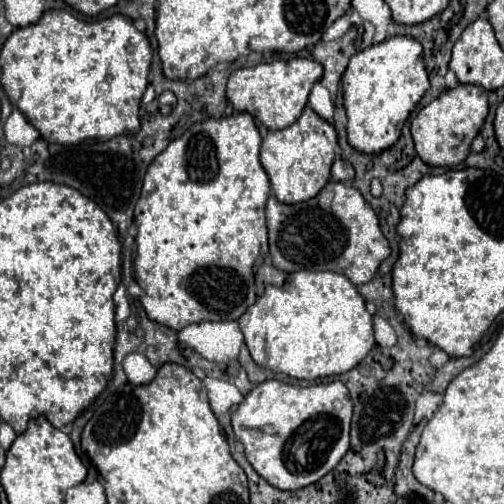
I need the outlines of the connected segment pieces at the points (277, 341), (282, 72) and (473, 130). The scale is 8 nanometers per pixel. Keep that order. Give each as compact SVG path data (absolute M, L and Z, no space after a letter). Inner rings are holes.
M302 270L288 274L282 286L266 286L264 296L260 296L254 306L250 306L250 310L238 320L238 324L256 364L272 372L288 374L295 380L316 380L344 374L358 366L374 346L372 316L366 310L364 298L346 276L336 272Z
M290 58L290 60L274 60L268 64L258 64L252 68L234 70L228 78L228 100L240 112L250 112L260 124L270 130L280 130L294 124L306 102L312 86L322 78L322 64L308 58Z
M458 84L452 90L444 90L436 100L424 106L412 120L412 138L418 156L428 166L456 166L466 160L472 140L478 136L488 114L488 94L474 84Z

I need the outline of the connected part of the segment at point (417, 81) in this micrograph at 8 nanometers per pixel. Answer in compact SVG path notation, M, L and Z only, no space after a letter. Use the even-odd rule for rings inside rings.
M390 36L380 44L372 44L350 58L342 84L350 146L364 154L378 154L394 146L412 108L430 88L422 44L410 36Z

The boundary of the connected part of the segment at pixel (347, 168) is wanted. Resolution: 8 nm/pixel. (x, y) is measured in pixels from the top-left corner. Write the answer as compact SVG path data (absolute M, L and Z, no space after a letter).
M338 158L332 166L332 180L338 180L338 182L352 182L354 180L354 168L350 162Z

